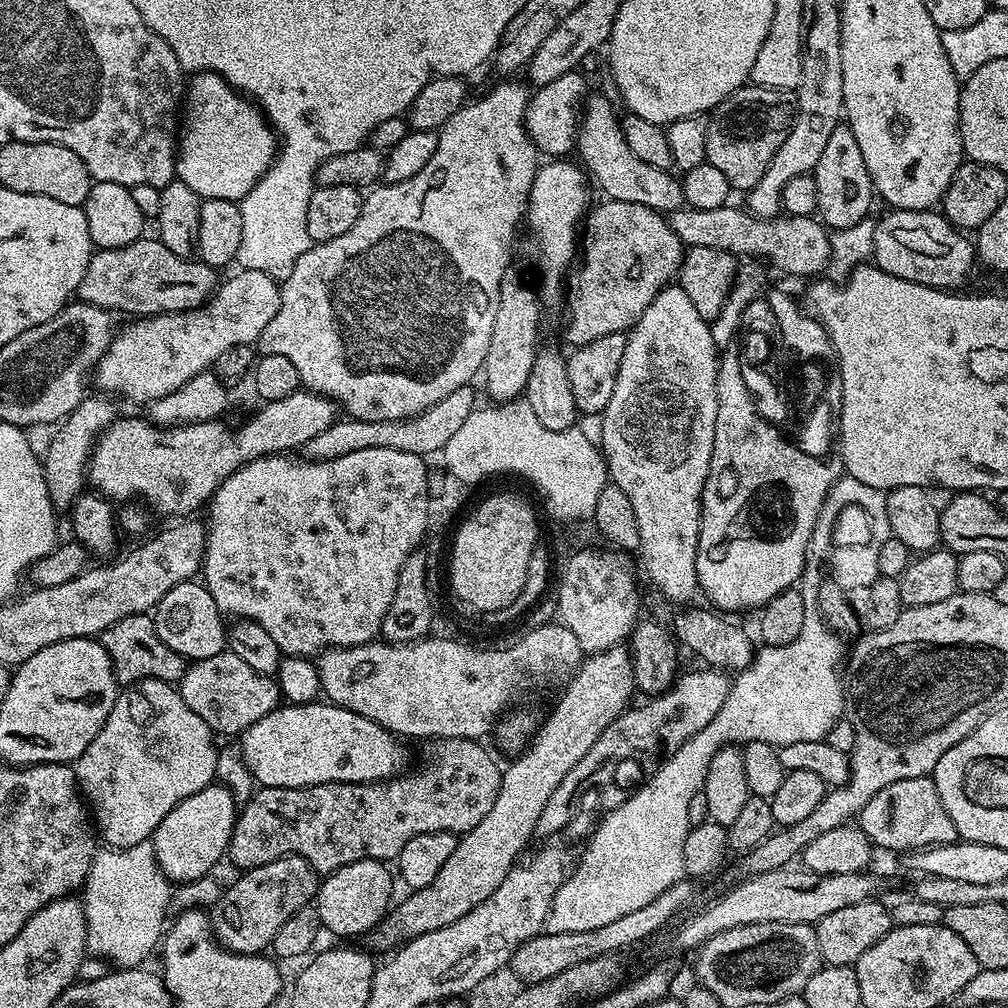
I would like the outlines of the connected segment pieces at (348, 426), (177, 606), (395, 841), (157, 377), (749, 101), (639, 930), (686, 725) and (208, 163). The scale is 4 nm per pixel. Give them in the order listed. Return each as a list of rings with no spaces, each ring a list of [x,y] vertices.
[[[475,387],[459,388],[454,394],[446,394],[442,402],[430,406],[422,414],[412,416],[408,420],[353,420],[338,418],[322,434],[310,438],[302,449],[303,455],[309,461],[333,460],[342,454],[354,454],[354,450],[402,450],[405,454],[418,454],[425,458],[443,453],[444,447],[450,438],[457,433],[462,422],[478,408]]]
[[[193,578],[174,586],[174,590],[166,590],[166,594],[154,609],[154,623],[158,638],[174,650],[174,654],[182,654],[185,661],[195,662],[214,658],[214,654],[226,648],[225,613],[218,610],[210,590],[199,579]]]
[[[462,738],[433,739],[423,745],[424,761],[421,762],[420,769],[417,772],[408,770],[401,775],[392,777],[391,780],[378,780],[371,784],[315,784],[305,788],[257,787],[253,791],[252,797],[243,801],[242,807],[239,809],[236,825],[228,843],[227,859],[229,861],[232,859],[232,864],[236,867],[236,870],[247,870],[269,864],[283,856],[301,856],[306,858],[306,862],[310,862],[310,866],[317,874],[327,874],[346,866],[350,862],[358,862],[359,860],[395,861],[396,857],[400,855],[402,846],[406,846],[406,842],[410,842],[410,838],[414,838],[418,834],[434,834],[435,832],[463,834],[474,830],[474,826],[478,826],[478,822],[482,822],[482,818],[486,818],[486,814],[490,814],[490,806],[494,806],[494,798],[498,798],[502,775],[501,765],[496,765],[495,758],[482,745],[483,743],[480,740],[463,740]]]
[[[236,270],[236,273],[229,278],[228,281],[221,283],[216,291],[212,293],[212,297],[202,306],[191,308],[190,310],[182,310],[181,312],[164,312],[161,316],[145,316],[143,318],[133,319],[132,324],[128,324],[124,329],[117,331],[112,338],[112,345],[108,347],[104,357],[94,369],[94,384],[97,384],[99,391],[104,394],[111,394],[113,397],[121,398],[125,396],[128,400],[133,400],[136,404],[148,404],[151,402],[159,402],[162,398],[166,398],[166,394],[174,394],[174,390],[178,390],[178,386],[186,386],[186,382],[190,382],[190,378],[194,378],[198,374],[209,371],[215,365],[215,362],[222,354],[229,351],[231,347],[242,346],[243,344],[255,345],[259,341],[262,330],[266,330],[266,326],[270,326],[270,318],[274,318],[274,314],[278,314],[278,306],[280,305],[280,284],[274,278],[270,278],[266,274],[262,274],[258,270]]]
[[[745,86],[730,94],[718,107],[712,109],[708,116],[708,129],[706,130],[706,161],[712,164],[722,174],[726,174],[726,182],[730,182],[733,190],[747,190],[758,186],[758,178],[766,174],[766,166],[770,166],[770,158],[778,154],[778,146],[786,142],[786,134],[792,125],[794,104],[789,93]]]
[[[681,878],[671,884],[662,894],[648,902],[639,910],[634,910],[609,925],[600,926],[598,930],[574,930],[573,932],[549,932],[530,938],[530,942],[522,942],[510,961],[516,967],[516,976],[525,985],[546,982],[546,978],[554,978],[554,974],[562,974],[562,970],[570,970],[570,966],[578,966],[578,962],[590,962],[590,958],[598,958],[622,952],[634,944],[644,941],[662,929],[676,914],[680,913],[694,898],[695,884]]]
[[[707,666],[701,667],[701,672],[688,672],[677,675],[671,689],[655,698],[645,699],[645,704],[629,707],[590,746],[582,759],[570,769],[570,774],[558,782],[558,790],[550,794],[550,802],[542,810],[542,818],[538,818],[536,836],[552,838],[555,832],[560,832],[576,816],[576,807],[584,800],[584,795],[591,788],[600,788],[612,780],[612,775],[620,768],[623,760],[640,760],[640,764],[647,770],[657,767],[665,759],[682,746],[698,730],[702,730],[710,723],[710,718],[722,710],[722,702],[726,702],[726,694],[730,687],[729,673]]]
[[[197,72],[187,81],[186,91],[182,97],[182,119],[178,124],[178,151],[176,154],[176,179],[180,180],[186,186],[190,186],[190,190],[194,190],[194,194],[198,194],[201,200],[209,200],[210,198],[226,198],[227,200],[241,201],[246,194],[250,194],[250,190],[254,190],[254,186],[258,181],[268,173],[273,160],[276,159],[278,151],[278,137],[268,122],[267,116],[249,97],[243,92],[236,91],[231,84],[227,84],[217,72]]]

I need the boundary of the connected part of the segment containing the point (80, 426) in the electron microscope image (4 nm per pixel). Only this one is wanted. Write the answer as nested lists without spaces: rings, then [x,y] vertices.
[[[104,394],[95,395],[85,395],[82,403],[71,414],[64,417],[59,427],[55,429],[57,432],[53,434],[48,449],[42,452],[46,490],[50,494],[57,513],[60,514],[67,513],[77,497],[85,491],[86,473],[88,462],[92,458],[92,448],[100,439],[100,435],[118,418],[117,401]]]

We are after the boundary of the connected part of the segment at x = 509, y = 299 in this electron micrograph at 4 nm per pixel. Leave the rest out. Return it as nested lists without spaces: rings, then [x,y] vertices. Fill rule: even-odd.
[[[516,266],[508,267],[500,283],[494,334],[490,334],[490,350],[486,350],[482,369],[482,381],[488,391],[489,401],[509,402],[523,397],[530,370],[534,370],[534,358],[538,351],[536,343],[540,340],[540,304],[536,301],[537,289],[533,285],[532,288]]]

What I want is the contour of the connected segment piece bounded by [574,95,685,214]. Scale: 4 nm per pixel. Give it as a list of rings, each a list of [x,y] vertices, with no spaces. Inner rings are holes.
[[[589,95],[585,99],[576,129],[574,152],[580,155],[579,163],[586,169],[595,187],[597,184],[609,200],[650,206],[650,210],[661,214],[671,214],[685,207],[680,180],[672,177],[671,171],[650,166],[650,162],[642,162],[642,158],[634,158],[630,146],[626,146],[618,111],[604,96]]]

